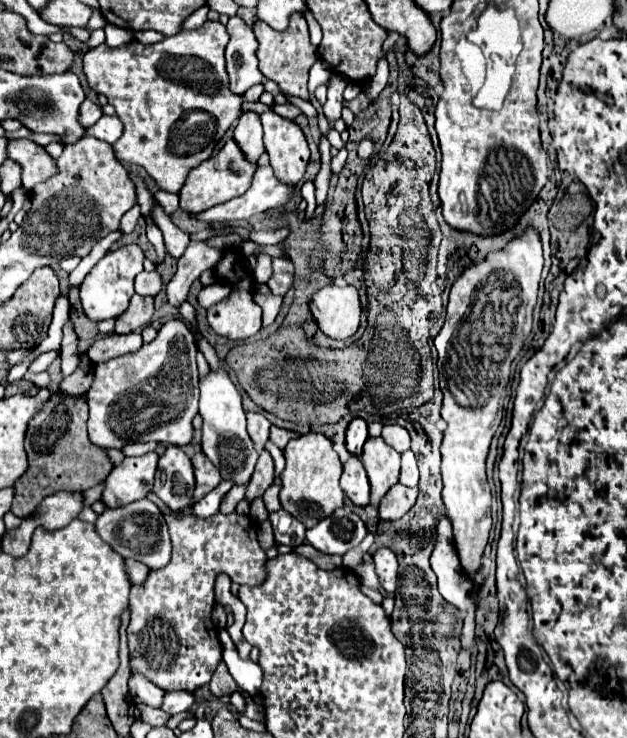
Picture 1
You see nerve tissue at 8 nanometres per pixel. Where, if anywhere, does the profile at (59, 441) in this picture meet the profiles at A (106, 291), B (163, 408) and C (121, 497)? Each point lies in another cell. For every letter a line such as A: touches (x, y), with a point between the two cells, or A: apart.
A: apart
B: touches (86, 426)
C: touches (109, 473)

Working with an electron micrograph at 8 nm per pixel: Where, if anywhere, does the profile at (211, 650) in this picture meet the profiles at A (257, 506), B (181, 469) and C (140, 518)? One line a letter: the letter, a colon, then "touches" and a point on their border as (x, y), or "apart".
A: touches (254, 518)
B: touches (185, 506)
C: touches (170, 543)

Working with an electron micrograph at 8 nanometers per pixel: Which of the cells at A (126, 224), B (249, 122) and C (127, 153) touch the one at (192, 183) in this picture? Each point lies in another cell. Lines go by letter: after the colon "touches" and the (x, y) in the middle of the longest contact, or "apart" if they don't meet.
A: apart
B: touches (242, 153)
C: touches (190, 170)

